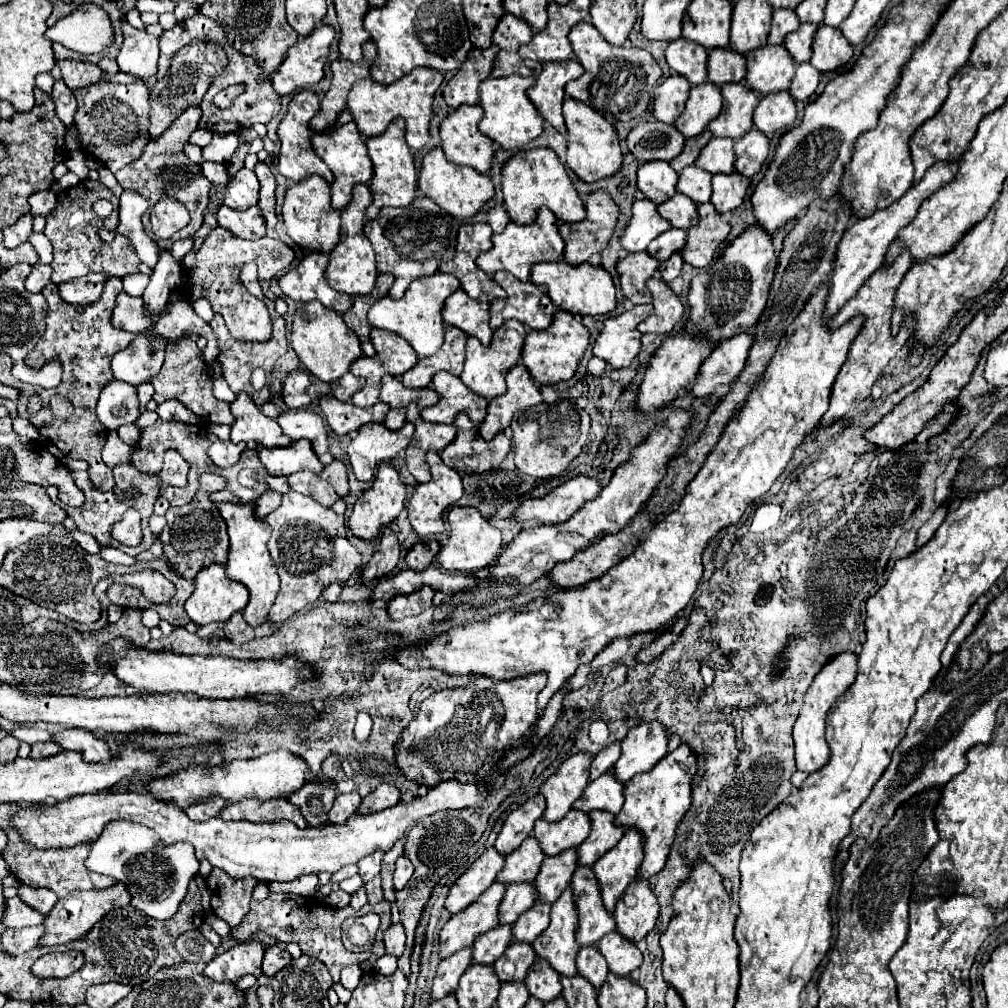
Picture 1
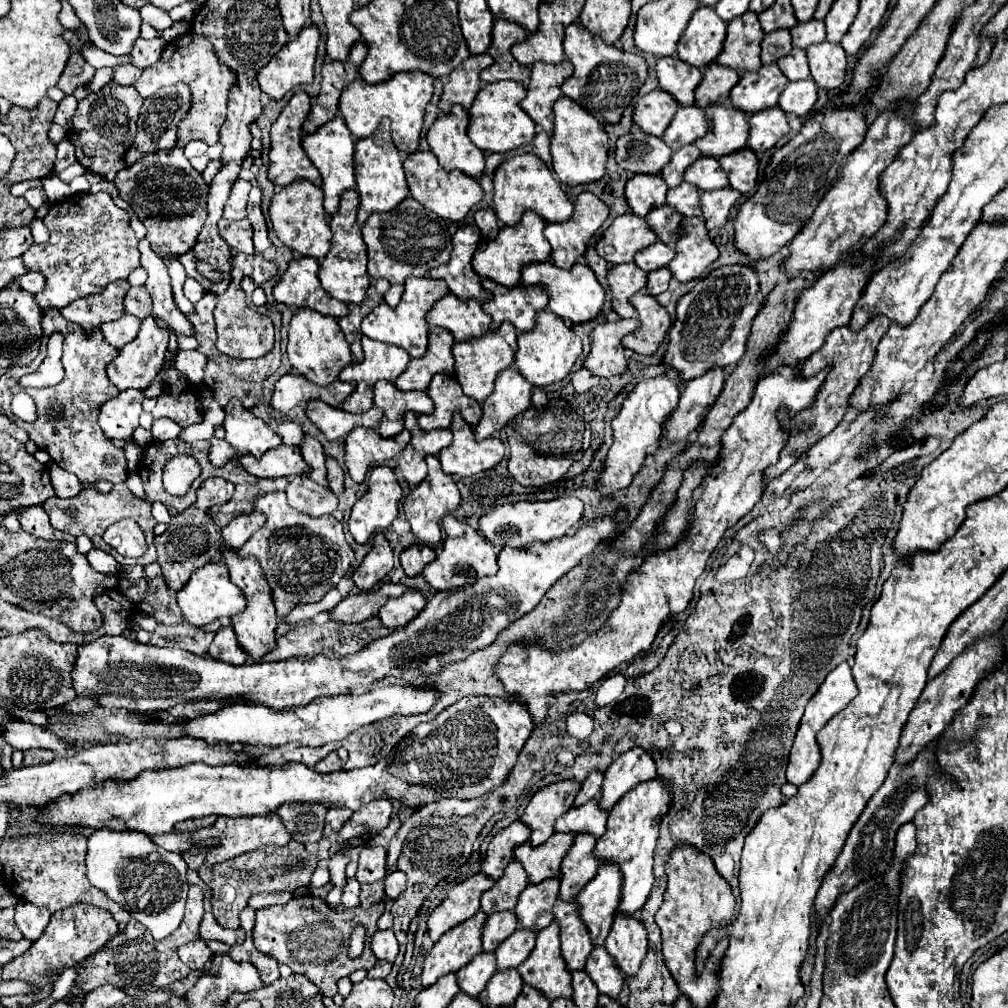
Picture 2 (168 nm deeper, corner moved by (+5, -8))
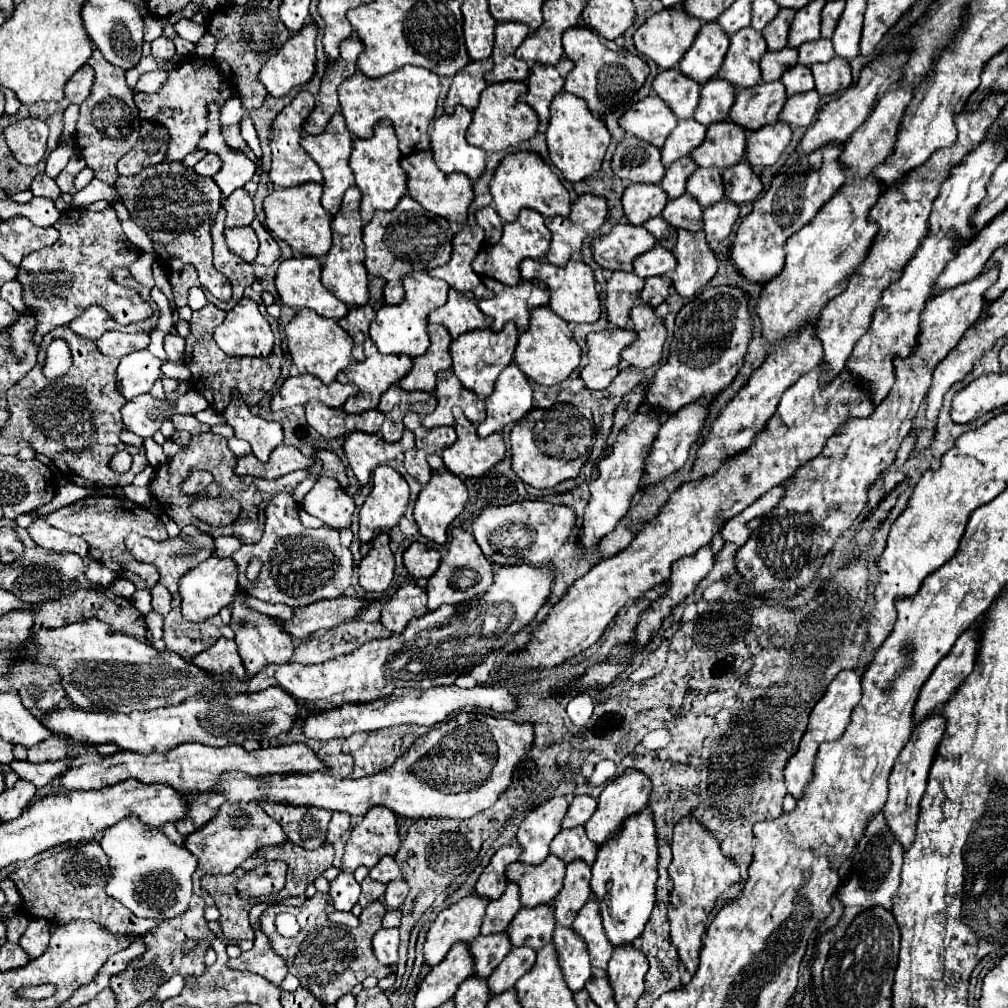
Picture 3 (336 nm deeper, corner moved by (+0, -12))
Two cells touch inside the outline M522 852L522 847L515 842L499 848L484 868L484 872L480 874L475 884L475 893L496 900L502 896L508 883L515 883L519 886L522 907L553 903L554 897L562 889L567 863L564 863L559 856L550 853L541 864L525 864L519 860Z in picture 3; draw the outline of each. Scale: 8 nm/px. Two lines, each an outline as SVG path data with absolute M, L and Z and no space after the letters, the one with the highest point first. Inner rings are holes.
M515 842L499 848L480 874L475 884L475 893L492 900L500 898L509 883L506 868L519 860L522 852L522 847Z
M551 853L538 865L516 860L506 868L506 879L518 884L522 907L550 904L562 889L566 866L562 858Z

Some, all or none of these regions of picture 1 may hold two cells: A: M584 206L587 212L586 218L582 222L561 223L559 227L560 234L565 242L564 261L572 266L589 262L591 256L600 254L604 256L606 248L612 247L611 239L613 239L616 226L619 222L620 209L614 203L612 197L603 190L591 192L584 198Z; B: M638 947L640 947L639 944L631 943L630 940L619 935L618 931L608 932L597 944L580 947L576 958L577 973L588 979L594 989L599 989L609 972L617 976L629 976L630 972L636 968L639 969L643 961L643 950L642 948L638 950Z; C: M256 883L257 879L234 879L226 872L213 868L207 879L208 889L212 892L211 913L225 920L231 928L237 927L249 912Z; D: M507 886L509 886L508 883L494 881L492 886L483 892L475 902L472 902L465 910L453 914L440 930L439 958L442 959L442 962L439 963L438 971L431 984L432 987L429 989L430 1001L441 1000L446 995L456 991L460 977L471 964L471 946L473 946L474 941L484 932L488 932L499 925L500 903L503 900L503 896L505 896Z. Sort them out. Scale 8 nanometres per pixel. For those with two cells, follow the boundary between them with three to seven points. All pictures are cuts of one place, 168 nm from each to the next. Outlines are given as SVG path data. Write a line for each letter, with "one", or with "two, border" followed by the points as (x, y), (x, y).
A: one
B: two, border (596, 944), (596, 947), (603, 955), (609, 971)
C: one
D: two, border (470, 947), (458, 948), (452, 954), (442, 959)

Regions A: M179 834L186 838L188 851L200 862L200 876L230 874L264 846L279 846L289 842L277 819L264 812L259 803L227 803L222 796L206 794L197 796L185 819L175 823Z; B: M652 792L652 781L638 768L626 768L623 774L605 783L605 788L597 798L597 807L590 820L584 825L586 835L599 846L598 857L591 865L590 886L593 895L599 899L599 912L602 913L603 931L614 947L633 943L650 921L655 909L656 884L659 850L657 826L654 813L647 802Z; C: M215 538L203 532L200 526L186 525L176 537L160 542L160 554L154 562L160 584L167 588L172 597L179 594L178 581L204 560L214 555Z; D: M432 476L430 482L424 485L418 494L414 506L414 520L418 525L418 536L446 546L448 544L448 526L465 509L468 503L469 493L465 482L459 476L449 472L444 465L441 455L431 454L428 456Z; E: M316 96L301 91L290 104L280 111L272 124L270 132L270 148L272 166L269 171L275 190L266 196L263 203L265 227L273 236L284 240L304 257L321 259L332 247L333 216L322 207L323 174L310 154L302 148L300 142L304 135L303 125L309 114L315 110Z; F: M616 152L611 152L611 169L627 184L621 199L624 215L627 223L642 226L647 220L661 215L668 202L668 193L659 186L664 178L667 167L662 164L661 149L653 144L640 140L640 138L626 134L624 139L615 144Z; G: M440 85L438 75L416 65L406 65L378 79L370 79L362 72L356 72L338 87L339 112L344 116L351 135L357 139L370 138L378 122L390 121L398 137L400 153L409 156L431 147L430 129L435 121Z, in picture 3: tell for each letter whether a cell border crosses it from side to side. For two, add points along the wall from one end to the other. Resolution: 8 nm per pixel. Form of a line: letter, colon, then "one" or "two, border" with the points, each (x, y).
A: two, border (224, 802), (212, 819), (193, 831), (186, 838)
B: two, border (646, 804), (640, 811), (630, 814), (620, 824), (620, 827), (599, 847)
C: one
D: one
E: two, border (322, 185), (314, 181), (308, 181), (291, 187), (275, 187)
F: two, border (628, 183), (650, 182), (658, 184)
G: one

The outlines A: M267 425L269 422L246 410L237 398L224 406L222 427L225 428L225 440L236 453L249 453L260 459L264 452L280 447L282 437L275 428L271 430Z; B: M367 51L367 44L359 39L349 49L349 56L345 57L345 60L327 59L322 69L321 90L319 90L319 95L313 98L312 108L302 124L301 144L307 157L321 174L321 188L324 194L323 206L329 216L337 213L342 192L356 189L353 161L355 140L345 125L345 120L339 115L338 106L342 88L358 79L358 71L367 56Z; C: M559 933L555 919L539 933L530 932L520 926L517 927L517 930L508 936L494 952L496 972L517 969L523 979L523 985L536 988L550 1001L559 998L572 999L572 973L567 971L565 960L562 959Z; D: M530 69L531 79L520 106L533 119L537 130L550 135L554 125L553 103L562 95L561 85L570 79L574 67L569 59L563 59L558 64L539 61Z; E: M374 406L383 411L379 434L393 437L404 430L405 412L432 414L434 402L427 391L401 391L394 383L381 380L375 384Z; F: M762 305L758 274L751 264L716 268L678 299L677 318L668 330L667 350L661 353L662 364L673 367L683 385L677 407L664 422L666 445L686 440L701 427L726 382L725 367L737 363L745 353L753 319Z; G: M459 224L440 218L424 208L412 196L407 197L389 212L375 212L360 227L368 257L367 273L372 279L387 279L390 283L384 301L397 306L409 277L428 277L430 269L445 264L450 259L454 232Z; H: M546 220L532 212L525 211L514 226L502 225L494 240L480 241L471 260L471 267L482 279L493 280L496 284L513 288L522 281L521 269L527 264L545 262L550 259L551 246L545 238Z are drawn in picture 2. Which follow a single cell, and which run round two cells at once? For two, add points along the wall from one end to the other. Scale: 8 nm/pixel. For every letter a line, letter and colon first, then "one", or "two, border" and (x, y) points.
A: one
B: two, border (338, 114), (311, 133), (303, 134)
C: two, border (536, 933), (532, 950), (515, 968)
D: one
E: one
F: two, border (724, 367), (712, 367), (702, 375), (693, 377), (683, 386)
G: one
H: one

